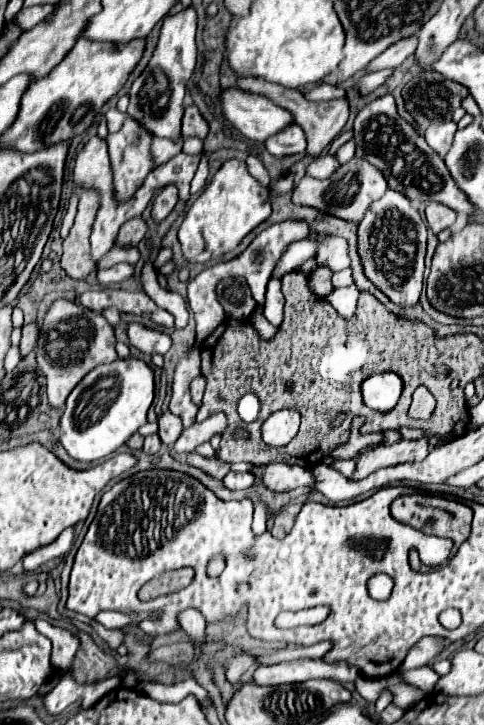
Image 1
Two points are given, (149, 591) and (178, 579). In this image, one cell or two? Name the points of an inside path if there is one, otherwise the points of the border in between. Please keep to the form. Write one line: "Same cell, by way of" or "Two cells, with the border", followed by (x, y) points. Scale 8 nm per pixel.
Same cell, by way of (164, 588)

